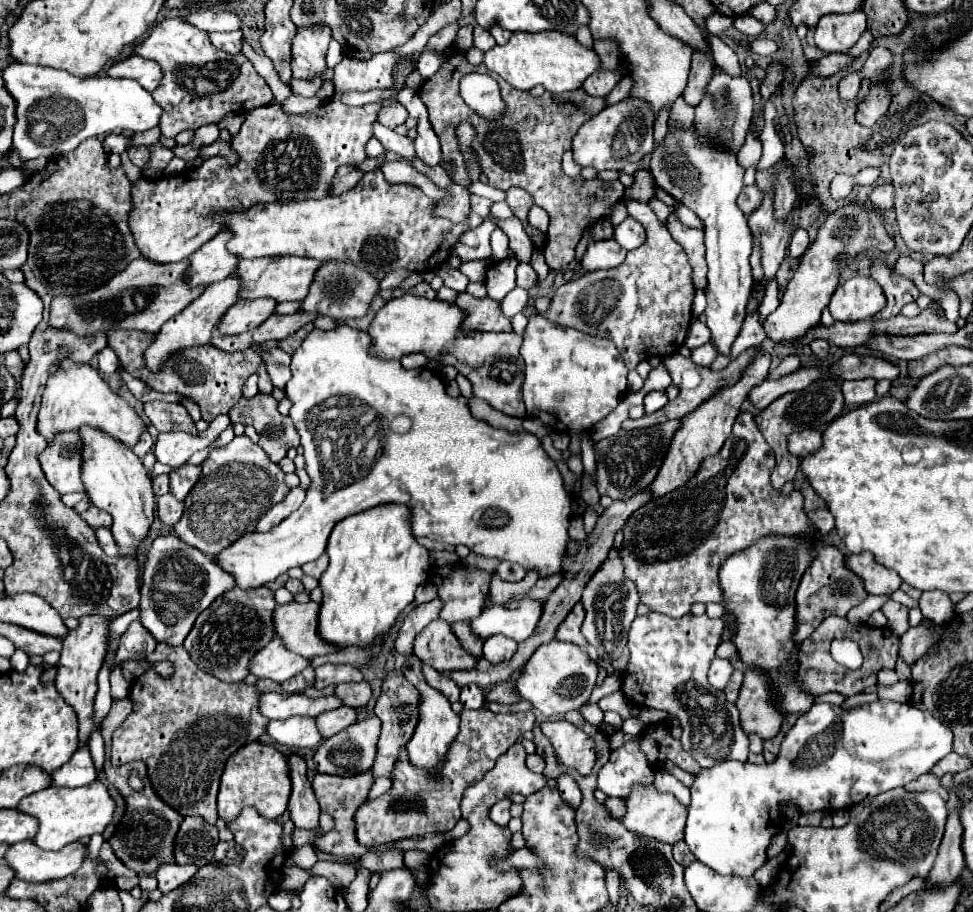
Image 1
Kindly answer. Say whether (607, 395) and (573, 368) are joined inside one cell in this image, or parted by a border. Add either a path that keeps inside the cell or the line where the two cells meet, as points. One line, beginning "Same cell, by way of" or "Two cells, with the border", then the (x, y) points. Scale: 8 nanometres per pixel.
Same cell, by way of (590, 379)

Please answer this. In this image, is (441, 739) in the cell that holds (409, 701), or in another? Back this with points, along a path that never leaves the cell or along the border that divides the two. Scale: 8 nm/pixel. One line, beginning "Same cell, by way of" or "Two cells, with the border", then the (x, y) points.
Two cells, with the border (400, 671), (409, 682), (413, 683), (413, 686), (419, 690), (422, 696), (421, 703), (419, 704), (419, 723), (411, 741), (406, 745), (406, 749)

